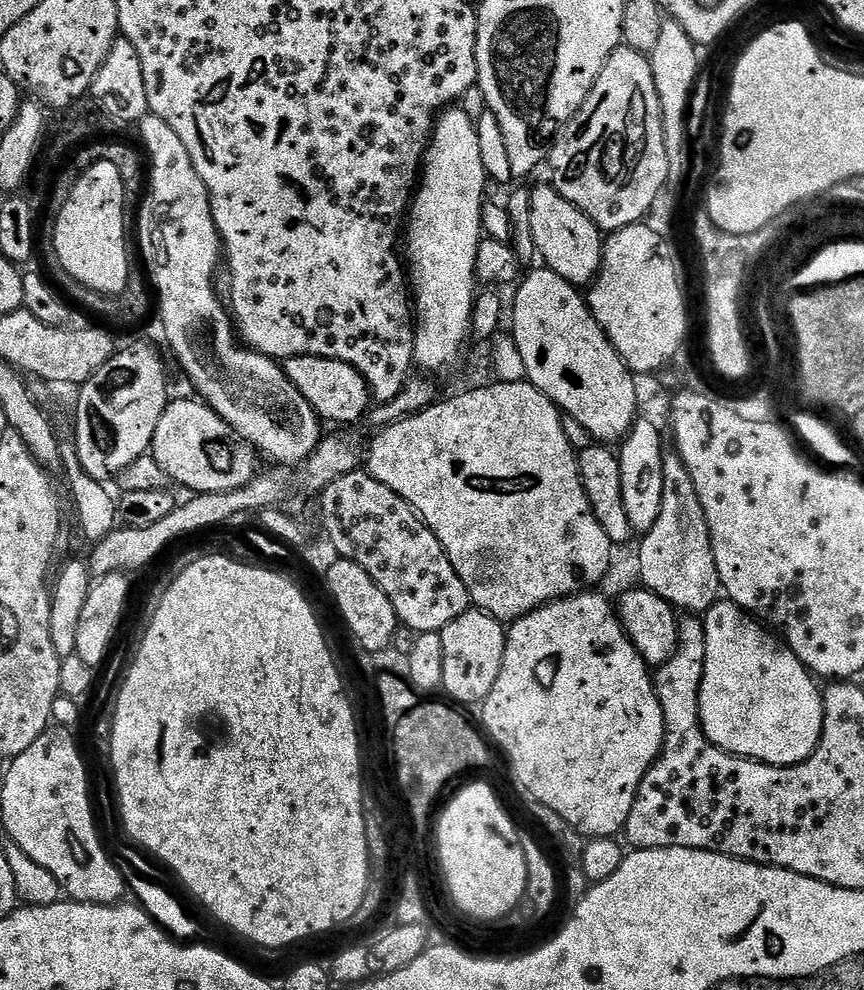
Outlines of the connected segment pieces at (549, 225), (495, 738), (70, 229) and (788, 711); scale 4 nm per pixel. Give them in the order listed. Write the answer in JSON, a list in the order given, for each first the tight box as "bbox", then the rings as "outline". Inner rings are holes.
[{"bbox":[530,183,605,286],"outline":[[[547,183],[530,192],[530,234],[535,255],[541,256],[543,267],[577,286],[591,285],[600,273],[605,237],[602,229],[578,206],[566,202]]]},{"bbox":[482,590,664,838],"outline":[[[596,590],[577,592],[574,596],[567,596],[565,600],[544,604],[523,616],[521,620],[515,621],[507,629],[508,641],[506,654],[502,658],[502,674],[498,674],[498,682],[494,682],[494,690],[490,690],[482,705],[485,728],[483,731],[487,733],[495,747],[497,744],[504,751],[504,756],[512,767],[513,778],[529,792],[528,796],[532,800],[537,800],[554,810],[554,813],[560,814],[569,824],[571,831],[580,836],[584,835],[584,838],[612,838],[623,833],[624,824],[630,818],[630,810],[638,794],[638,786],[642,778],[646,778],[652,763],[660,756],[664,745],[664,711],[660,706],[660,699],[656,696],[656,685],[650,665],[642,658],[642,654],[638,654],[624,632],[613,601],[611,599],[608,601],[598,593],[599,591]]]},{"bbox":[56,162,128,297],"outline":[[[98,162],[90,166],[73,183],[71,192],[59,205],[56,216],[56,256],[64,267],[63,275],[103,296],[119,297],[128,288],[128,240],[124,237],[124,183],[114,162]]]},{"bbox":[700,598,824,768],"outline":[[[727,598],[717,599],[715,604],[703,613],[704,633],[706,634],[706,658],[704,659],[704,673],[700,683],[700,728],[706,738],[715,748],[729,752],[731,756],[742,756],[745,760],[754,760],[762,764],[771,764],[774,768],[791,768],[794,764],[801,764],[809,760],[824,733],[824,693],[817,677],[809,672],[808,667],[789,650],[788,645],[781,642],[761,621],[751,617],[743,608]]]}]

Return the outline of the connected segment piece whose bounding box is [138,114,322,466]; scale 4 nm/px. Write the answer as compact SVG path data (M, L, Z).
M147 115L139 121L140 140L148 151L152 163L152 181L147 181L144 205L140 208L140 256L148 267L151 287L160 295L160 324L164 327L164 340L196 387L195 395L217 412L249 448L264 456L272 466L299 466L308 461L320 445L322 421L310 402L298 394L296 387L286 378L284 369L270 356L263 356L247 346L242 346L234 321L225 301L216 293L216 267L222 264L222 241L220 231L212 217L212 207L206 186L194 170L182 138L162 122L162 118Z

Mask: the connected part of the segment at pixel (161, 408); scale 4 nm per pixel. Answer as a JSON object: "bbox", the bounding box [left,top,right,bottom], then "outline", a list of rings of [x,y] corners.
{"bbox":[74,344,170,482],"outline":[[[132,344],[129,348],[113,351],[112,356],[101,368],[96,371],[86,383],[79,385],[78,392],[80,397],[76,400],[76,433],[74,439],[77,444],[79,461],[82,462],[82,468],[92,479],[101,482],[108,482],[108,479],[119,477],[128,466],[134,466],[134,462],[138,462],[138,458],[149,455],[152,447],[152,439],[154,438],[154,430],[158,430],[158,418],[162,418],[162,414],[167,410],[170,403],[170,395],[168,396],[168,376],[164,373],[164,362],[159,354],[155,352],[148,344]]]}

